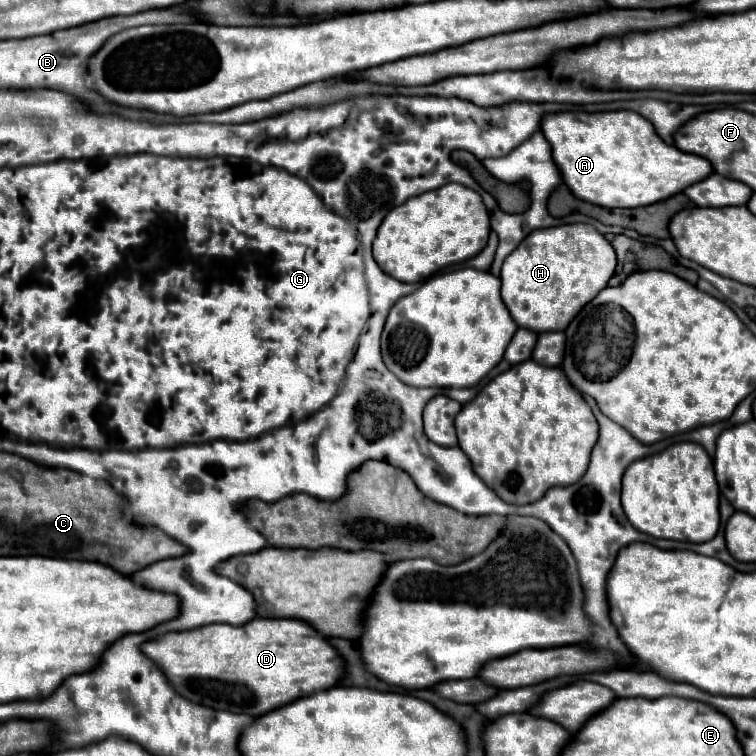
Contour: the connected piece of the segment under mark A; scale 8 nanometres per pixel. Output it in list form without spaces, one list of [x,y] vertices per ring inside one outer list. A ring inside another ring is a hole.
[[[616,110],[616,112],[558,112],[546,114],[540,126],[542,134],[552,146],[552,156],[564,184],[572,190],[572,194],[580,200],[606,206],[606,208],[638,208],[650,206],[662,200],[668,200],[680,192],[684,192],[690,184],[704,180],[712,168],[710,162],[702,156],[686,154],[676,146],[658,140],[654,126],[644,118],[630,110]]]

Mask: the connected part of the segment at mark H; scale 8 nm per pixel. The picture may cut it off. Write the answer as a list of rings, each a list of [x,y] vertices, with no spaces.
[[[566,224],[534,230],[504,260],[502,300],[514,322],[532,332],[566,330],[570,320],[608,286],[616,268],[612,244],[590,224]]]

